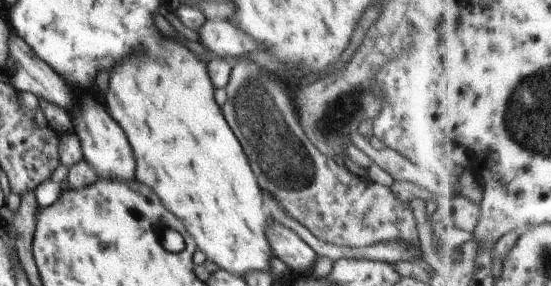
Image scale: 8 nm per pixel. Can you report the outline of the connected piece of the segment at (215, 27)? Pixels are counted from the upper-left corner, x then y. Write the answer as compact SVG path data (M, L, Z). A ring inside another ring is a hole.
M207 20L198 31L202 40L206 40L208 47L218 57L242 57L248 52L257 50L257 44L246 38L244 32L236 30L236 24L226 20Z

